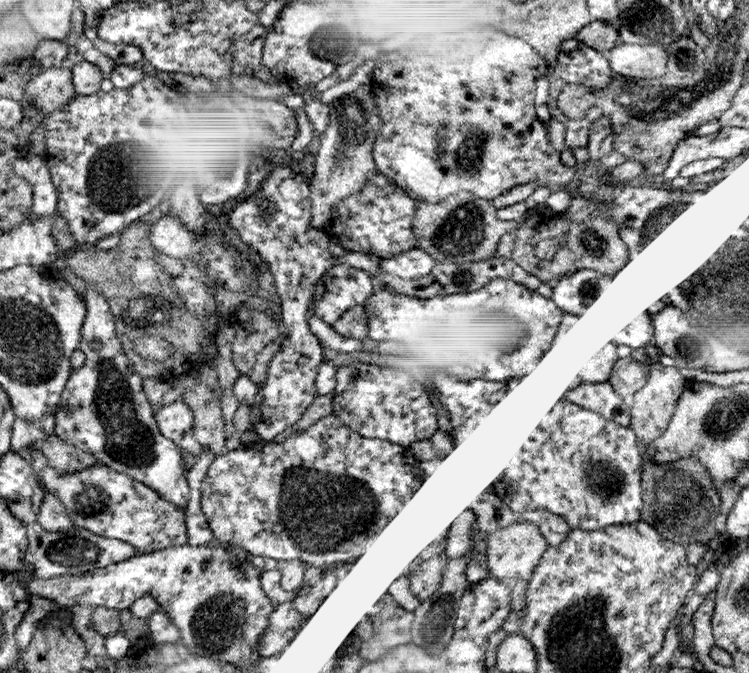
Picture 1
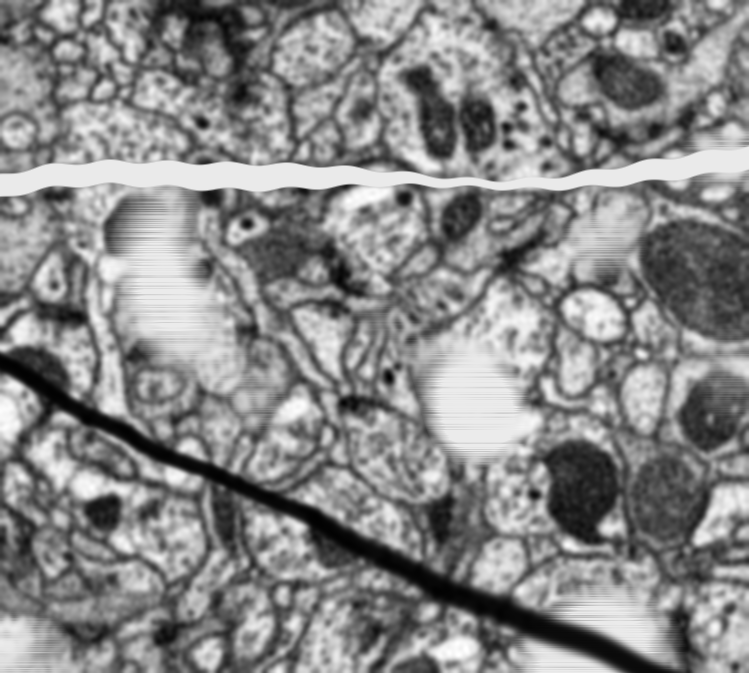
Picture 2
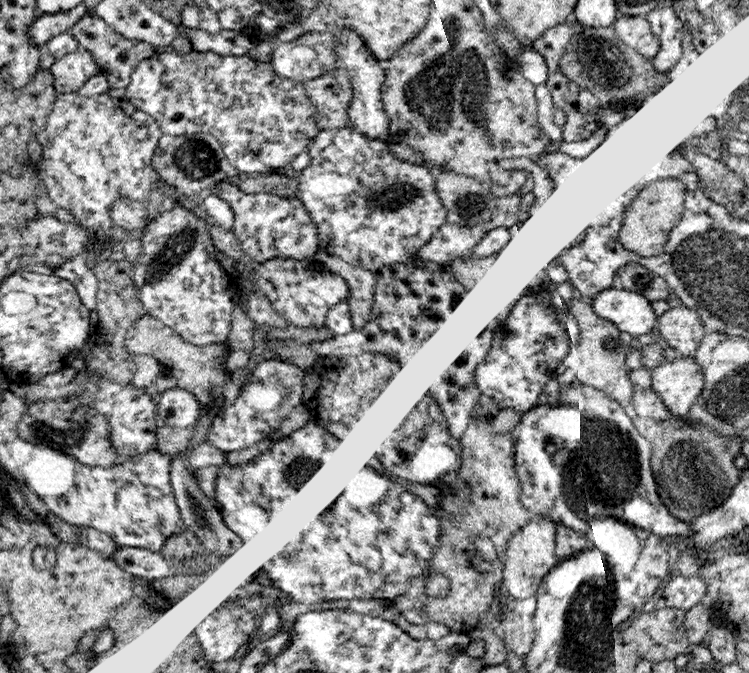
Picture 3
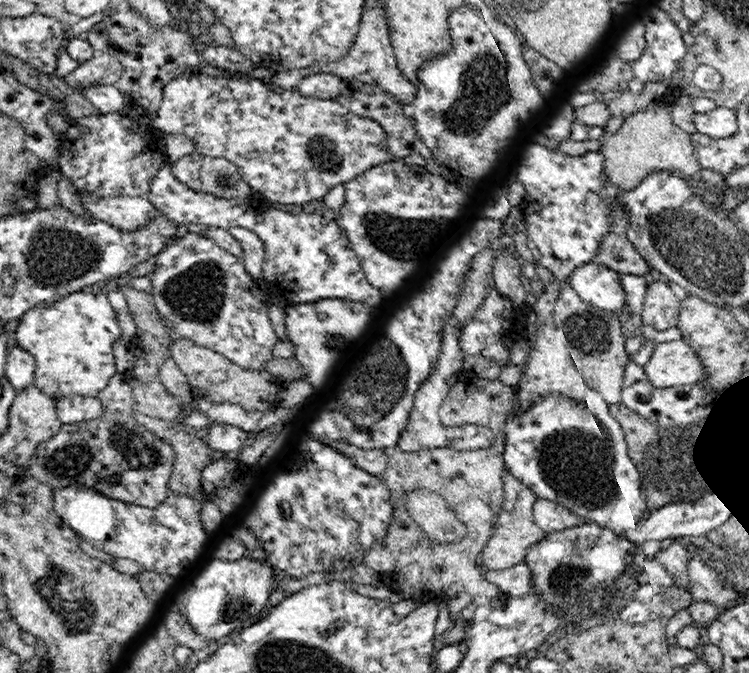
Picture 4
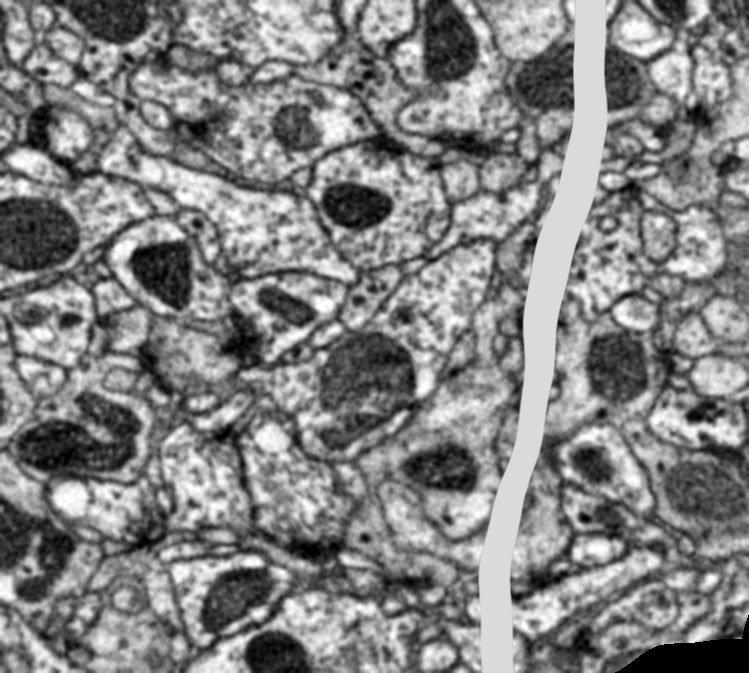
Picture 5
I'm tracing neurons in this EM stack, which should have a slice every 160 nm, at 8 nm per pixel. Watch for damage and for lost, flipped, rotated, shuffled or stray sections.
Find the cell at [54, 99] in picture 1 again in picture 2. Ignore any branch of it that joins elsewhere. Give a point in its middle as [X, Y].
[79, 86]

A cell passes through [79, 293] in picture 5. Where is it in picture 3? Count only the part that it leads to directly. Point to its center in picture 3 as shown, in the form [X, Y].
[38, 320]

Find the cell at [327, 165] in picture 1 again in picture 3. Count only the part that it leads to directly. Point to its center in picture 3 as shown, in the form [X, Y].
[368, 116]

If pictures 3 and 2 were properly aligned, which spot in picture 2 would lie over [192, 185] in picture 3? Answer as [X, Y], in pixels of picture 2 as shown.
[208, 222]

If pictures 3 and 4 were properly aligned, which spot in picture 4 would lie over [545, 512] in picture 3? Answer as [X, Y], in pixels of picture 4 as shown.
[522, 488]

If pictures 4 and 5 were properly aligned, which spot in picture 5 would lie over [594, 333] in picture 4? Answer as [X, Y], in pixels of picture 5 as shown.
[624, 356]

